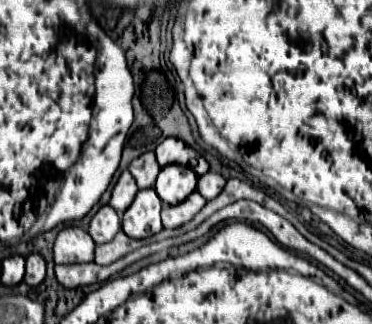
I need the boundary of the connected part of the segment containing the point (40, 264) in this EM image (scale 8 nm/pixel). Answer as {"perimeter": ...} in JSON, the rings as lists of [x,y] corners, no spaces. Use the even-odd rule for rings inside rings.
{"perimeter":[[[30,252],[26,256],[26,274],[24,274],[24,282],[28,286],[38,286],[46,276],[46,262],[42,258],[40,252]]]}

